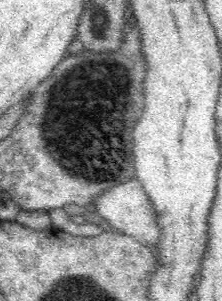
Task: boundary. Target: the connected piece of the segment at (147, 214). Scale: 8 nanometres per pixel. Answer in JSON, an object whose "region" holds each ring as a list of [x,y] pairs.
{"region":[[[139,179],[127,180],[123,184],[117,184],[113,188],[105,190],[101,196],[97,196],[97,200],[93,204],[96,208],[95,215],[102,220],[106,228],[132,236],[141,244],[152,249],[161,240],[161,227],[157,223],[157,211]]]}

